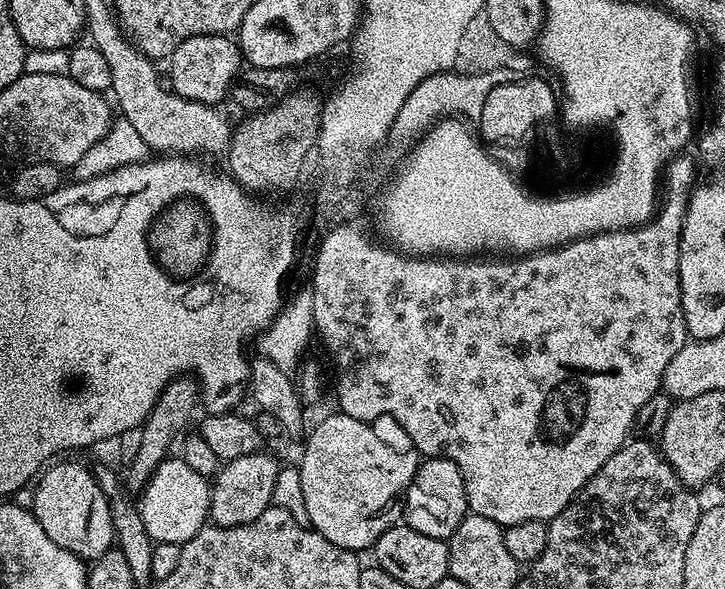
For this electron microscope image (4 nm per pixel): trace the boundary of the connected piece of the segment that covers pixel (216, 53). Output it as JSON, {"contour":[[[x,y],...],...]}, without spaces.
{"contour":[[[227,35],[195,36],[186,38],[170,57],[172,64],[171,91],[177,92],[182,98],[202,102],[203,104],[219,105],[220,99],[229,95],[237,76],[242,71],[242,53],[235,39]]]}

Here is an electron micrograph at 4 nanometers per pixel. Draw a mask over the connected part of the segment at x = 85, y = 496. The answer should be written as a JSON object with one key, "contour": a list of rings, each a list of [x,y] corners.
{"contour":[[[55,464],[45,467],[42,475],[35,481],[36,493],[32,496],[30,511],[42,530],[46,530],[46,534],[51,540],[58,542],[58,546],[70,550],[70,554],[85,562],[99,561],[100,556],[106,554],[114,544],[109,498],[99,488],[91,467]]]}

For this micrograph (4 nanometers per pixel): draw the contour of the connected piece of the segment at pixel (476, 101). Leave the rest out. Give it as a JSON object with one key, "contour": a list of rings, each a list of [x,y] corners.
{"contour":[[[503,67],[484,73],[444,71],[418,82],[410,98],[402,102],[402,110],[398,110],[398,118],[394,118],[387,143],[393,144],[396,148],[402,147],[403,144],[411,146],[441,118],[452,118],[457,114],[464,114],[460,112],[480,113],[486,102],[486,94],[490,94],[493,86],[509,83],[510,76],[507,76],[506,72]]]}

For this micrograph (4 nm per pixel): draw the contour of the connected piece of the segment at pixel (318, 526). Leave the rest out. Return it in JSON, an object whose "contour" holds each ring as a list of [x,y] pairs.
{"contour":[[[343,414],[328,416],[308,436],[304,444],[304,453],[298,460],[301,474],[302,495],[306,502],[311,527],[316,529],[322,538],[353,550],[371,549],[376,539],[388,528],[393,527],[402,516],[402,500],[408,491],[418,467],[418,456],[415,451],[403,452],[392,444],[387,444],[373,425],[367,420],[350,418]]]}

